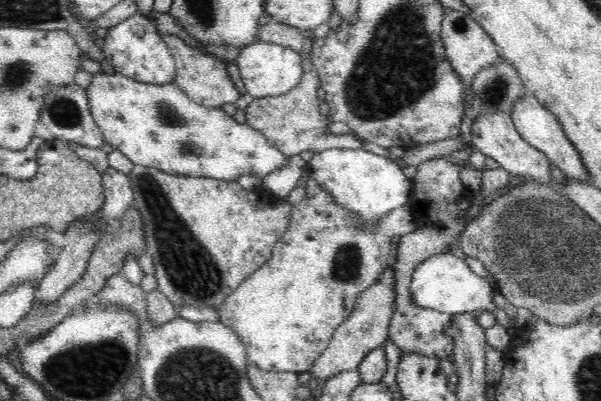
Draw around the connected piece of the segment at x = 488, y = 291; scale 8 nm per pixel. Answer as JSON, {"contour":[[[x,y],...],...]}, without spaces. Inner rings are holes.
{"contour":[[[450,252],[433,255],[433,257],[421,261],[413,271],[409,290],[411,290],[411,300],[421,307],[453,315],[471,313],[471,311],[477,313],[488,311],[509,329],[509,317],[503,309],[499,309],[499,306],[495,304],[494,289],[491,284],[484,277],[475,275],[464,259],[456,257]]]}

